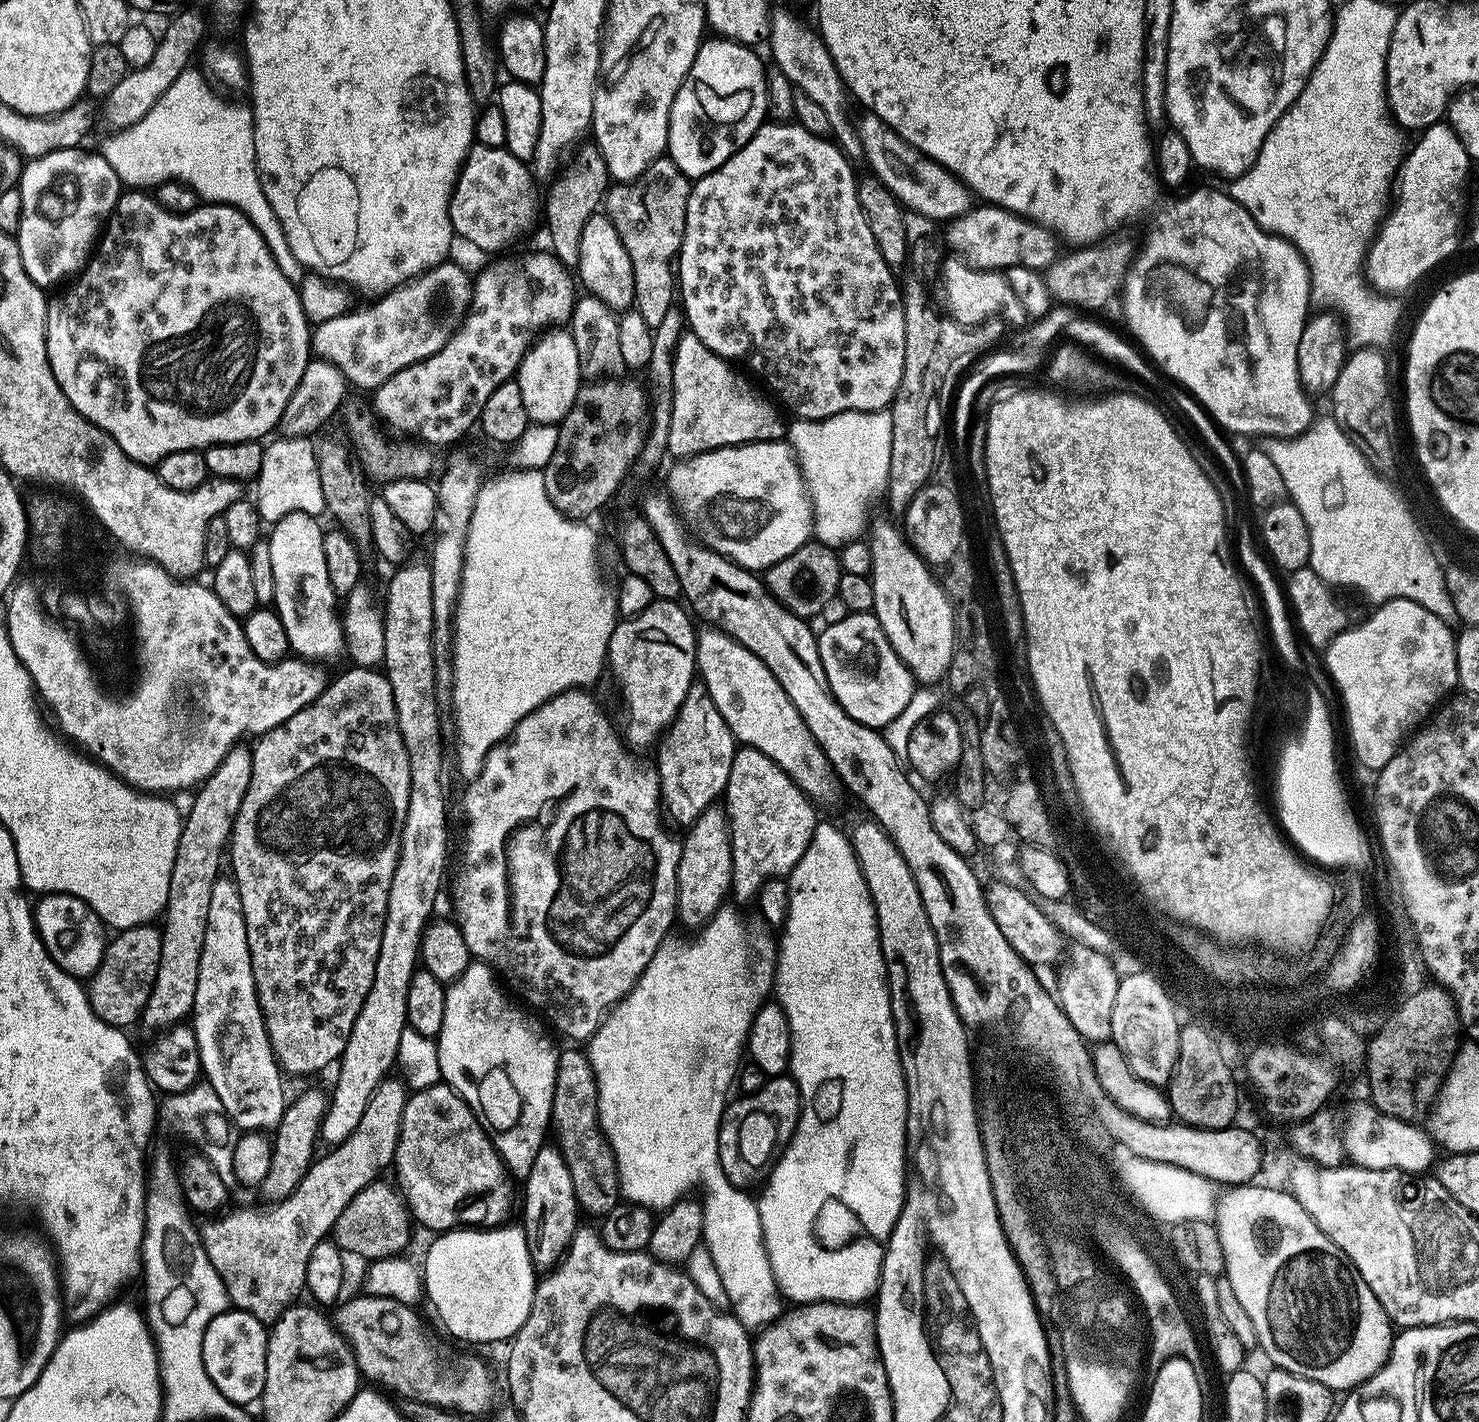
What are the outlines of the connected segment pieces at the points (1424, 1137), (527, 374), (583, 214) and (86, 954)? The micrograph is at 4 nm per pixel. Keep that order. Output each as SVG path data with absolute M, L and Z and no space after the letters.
M1357 1102L1347 1109L1348 1129L1342 1132L1344 1151L1355 1167L1370 1170L1402 1170L1413 1174L1424 1174L1433 1167L1432 1148L1434 1141L1423 1127L1399 1120L1378 1110L1371 1102Z
M568 330L545 331L536 343L528 349L514 379L518 390L522 390L522 402L526 405L526 414L531 423L559 425L560 421L566 418L566 414L574 406L574 398L582 386L580 350L581 345L574 342L572 333Z
M594 144L582 147L574 160L563 170L553 182L544 198L544 223L548 226L550 245L556 255L569 268L575 267L580 261L582 229L592 215L597 213L610 186L610 177L605 159Z
M49 892L37 900L40 901L35 901L34 904L36 933L40 935L40 940L52 961L71 976L91 977L100 964L106 947L106 928L99 914L90 906L86 906L86 902L82 902L77 896L65 892Z

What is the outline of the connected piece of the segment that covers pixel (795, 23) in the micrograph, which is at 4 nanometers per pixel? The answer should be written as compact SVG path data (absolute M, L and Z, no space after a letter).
M780 8L771 13L772 21L768 27L767 47L772 47L772 61L775 67L790 78L792 87L800 89L822 106L829 119L831 135L841 152L849 158L863 157L862 142L858 138L853 121L848 121L848 110L844 106L846 89L844 79L838 74L838 70L832 61L832 55L824 45L824 37L815 27L812 28L804 20L799 20L792 12Z

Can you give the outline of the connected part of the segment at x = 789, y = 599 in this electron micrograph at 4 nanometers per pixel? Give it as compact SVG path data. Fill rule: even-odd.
M806 543L794 550L790 558L782 558L782 562L770 566L763 573L762 579L767 584L768 591L775 600L782 602L782 606L786 606L796 616L813 618L812 616L818 615L831 600L837 599L836 591L842 571L840 558L835 547L827 548L824 544L827 543Z

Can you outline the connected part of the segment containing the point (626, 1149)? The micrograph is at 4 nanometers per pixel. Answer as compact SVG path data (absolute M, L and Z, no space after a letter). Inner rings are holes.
M721 906L709 919L707 923L699 929L700 932L693 940L672 940L665 939L659 950L650 958L646 970L638 978L638 982L629 990L616 1007L611 1009L600 1022L600 1028L595 1032L591 1040L587 1041L586 1051L588 1061L596 1075L596 1085L598 1086L598 1098L600 1099L600 1128L604 1131L604 1136L608 1140L608 1145L612 1147L612 1153L616 1159L616 1169L620 1175L620 1190L623 1199L629 1204L640 1204L649 1210L667 1210L678 1201L685 1199L689 1195L691 1188L700 1187L699 1195L702 1197L704 1206L704 1239L703 1247L710 1250L710 1258L714 1258L714 1266L718 1266L718 1274L722 1277L722 1282L726 1286L728 1295L728 1308L731 1315L736 1317L736 1321L749 1330L760 1330L770 1325L782 1315L782 1297L780 1290L776 1286L774 1270L770 1270L770 1258L766 1254L766 1246L762 1238L762 1226L760 1225L760 1215L756 1209L756 1200L748 1197L749 1193L743 1188L735 1188L726 1178L722 1170L722 1162L718 1154L718 1130L720 1129L720 1119L724 1113L726 1105L729 1103L730 1095L728 1091L732 1088L732 1079L736 1076L736 1067L740 1064L740 1056L745 1055L748 1043L748 1031L752 1025L754 1014L769 999L770 993L774 988L776 978L776 958L774 951L774 940L768 936L760 936L756 940L756 961L752 964L752 948L748 945L748 928L744 925L744 920L740 917L740 912L736 908Z

